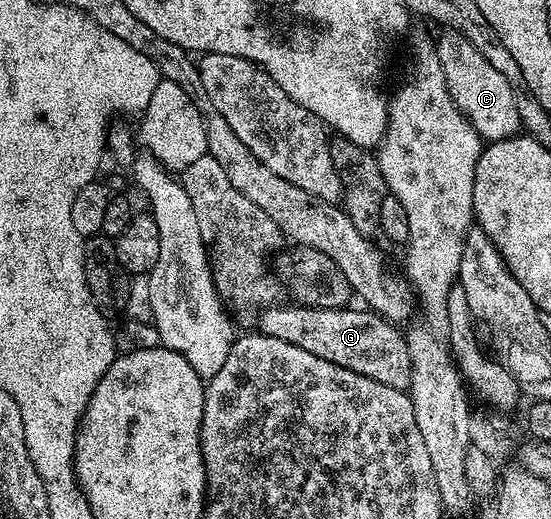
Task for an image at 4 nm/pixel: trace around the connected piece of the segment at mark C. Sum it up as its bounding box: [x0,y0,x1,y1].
[436,30,523,143]

